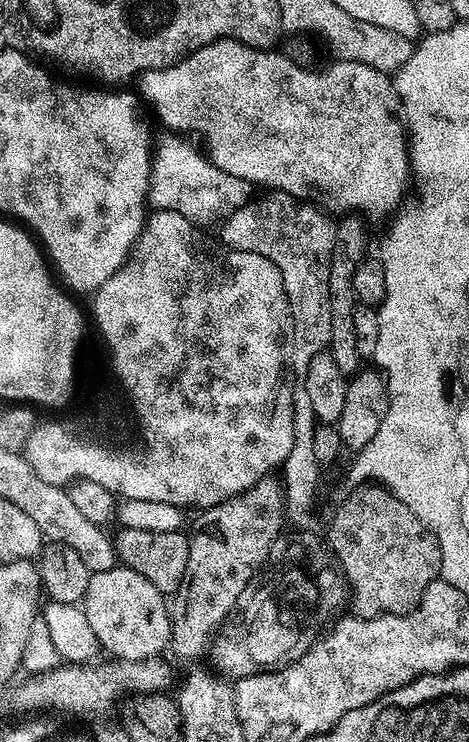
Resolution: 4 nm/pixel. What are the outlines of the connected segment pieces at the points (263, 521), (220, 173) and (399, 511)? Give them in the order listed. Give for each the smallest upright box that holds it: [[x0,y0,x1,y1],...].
[[170,478,285,660],[150,135,250,226],[326,486,440,620]]

